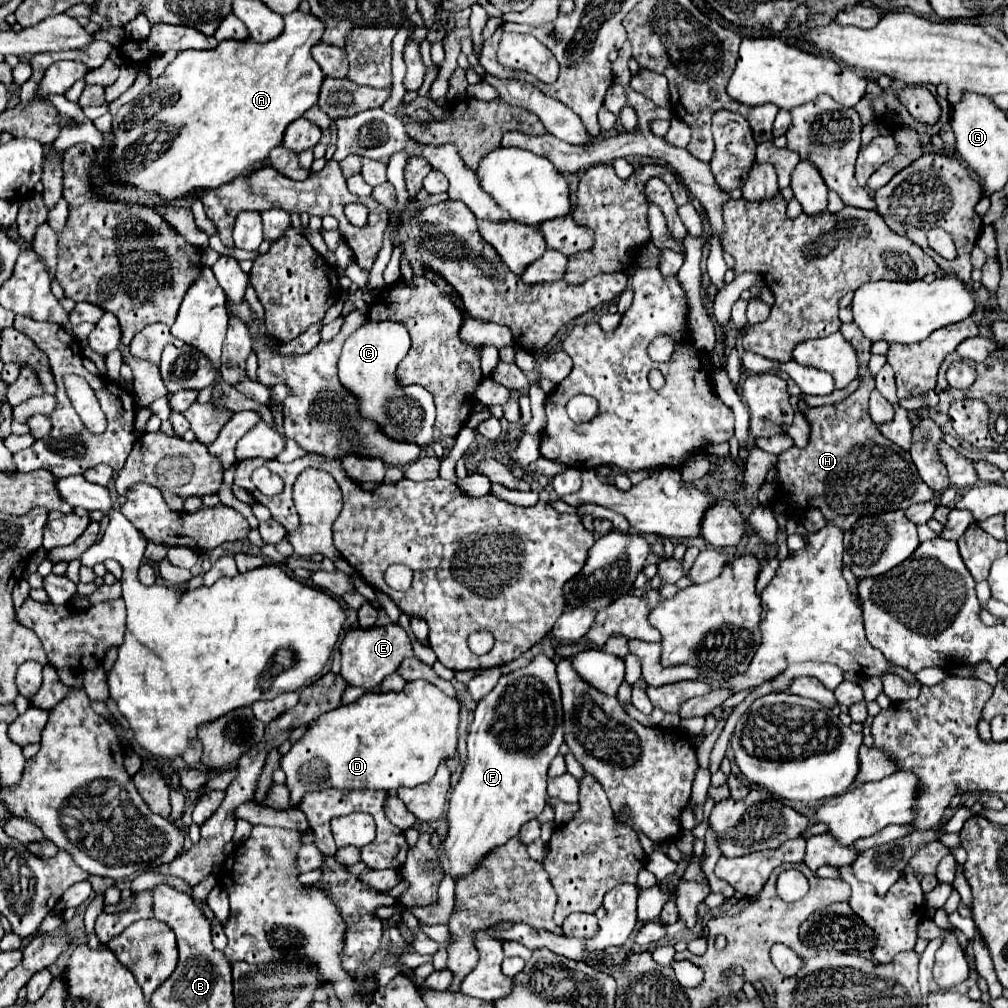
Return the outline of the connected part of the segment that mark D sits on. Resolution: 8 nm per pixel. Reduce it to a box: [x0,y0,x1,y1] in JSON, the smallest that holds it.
[281,681,459,805]

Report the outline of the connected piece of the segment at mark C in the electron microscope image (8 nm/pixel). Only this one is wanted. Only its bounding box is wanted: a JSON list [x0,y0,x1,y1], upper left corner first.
[339,319,435,447]

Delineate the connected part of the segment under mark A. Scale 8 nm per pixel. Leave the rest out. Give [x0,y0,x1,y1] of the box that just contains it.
[109,11,325,203]

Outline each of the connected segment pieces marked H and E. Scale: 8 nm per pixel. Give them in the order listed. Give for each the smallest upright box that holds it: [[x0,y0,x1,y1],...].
[[771,323,935,531],[341,623,413,689]]

